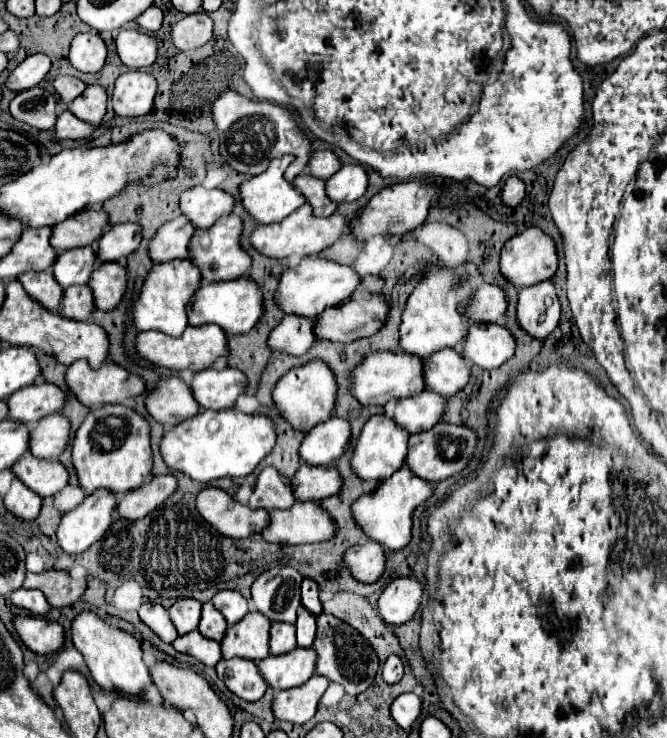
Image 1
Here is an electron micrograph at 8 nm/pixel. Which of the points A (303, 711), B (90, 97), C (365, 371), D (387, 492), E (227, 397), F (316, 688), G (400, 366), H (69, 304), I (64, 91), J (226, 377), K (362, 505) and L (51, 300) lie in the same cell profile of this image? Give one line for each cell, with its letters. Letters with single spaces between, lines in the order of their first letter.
A F
B
C G
D K
E J
H
I
L

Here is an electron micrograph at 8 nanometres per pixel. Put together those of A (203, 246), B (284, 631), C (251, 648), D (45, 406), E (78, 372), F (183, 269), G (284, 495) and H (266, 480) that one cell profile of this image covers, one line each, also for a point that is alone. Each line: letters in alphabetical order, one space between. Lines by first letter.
A
B
C
D
E
F
G H

